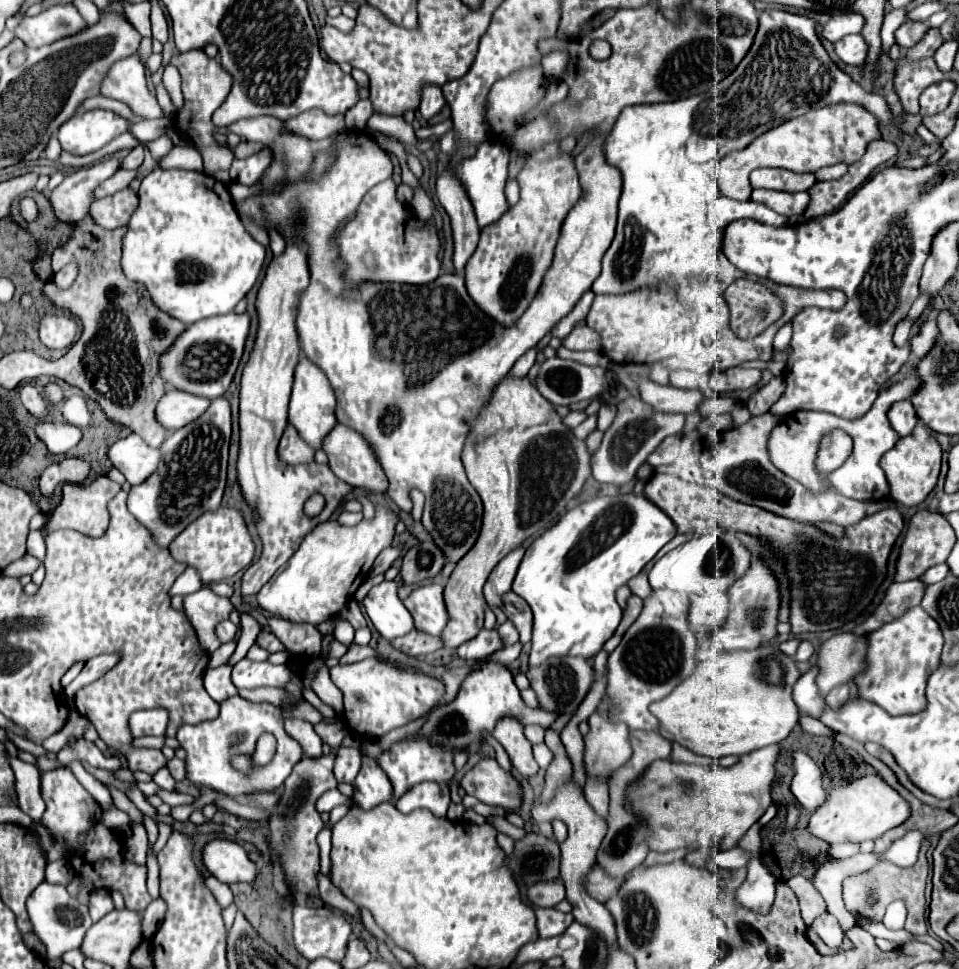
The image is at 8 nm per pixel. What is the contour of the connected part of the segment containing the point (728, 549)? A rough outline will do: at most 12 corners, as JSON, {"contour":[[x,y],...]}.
{"contour":[[718,530],[662,556],[652,588],[726,592],[752,564]]}

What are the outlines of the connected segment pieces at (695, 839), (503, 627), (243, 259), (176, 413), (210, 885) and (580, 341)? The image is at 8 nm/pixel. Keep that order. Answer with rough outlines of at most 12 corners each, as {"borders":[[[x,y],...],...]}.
{"borders":[[[780,744],[660,760],[632,786],[652,850],[728,850],[772,804]],[[510,620],[498,626],[506,646],[518,642],[518,630]],[[156,168],[122,268],[184,324],[228,314],[266,258],[228,188]],[[178,388],[156,406],[156,420],[174,432],[200,418],[212,400]],[[214,876],[204,880],[220,908],[234,902],[228,884],[222,884]],[[578,324],[564,340],[568,350],[596,350],[598,334]]]}

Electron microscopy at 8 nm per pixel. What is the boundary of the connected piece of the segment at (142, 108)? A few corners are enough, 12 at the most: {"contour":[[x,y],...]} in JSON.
{"contour":[[136,56],[116,60],[100,94],[144,118],[164,118]]}

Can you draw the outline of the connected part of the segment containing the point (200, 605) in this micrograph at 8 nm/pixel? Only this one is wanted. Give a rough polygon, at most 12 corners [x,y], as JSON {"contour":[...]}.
{"contour":[[210,588],[184,596],[200,646],[213,653],[214,634],[232,612],[232,602]]}

